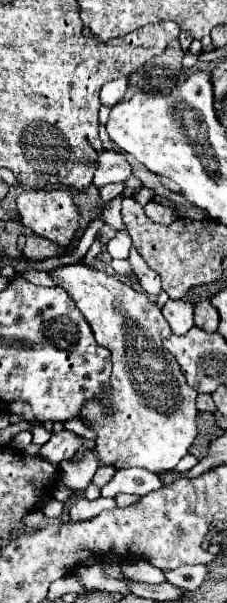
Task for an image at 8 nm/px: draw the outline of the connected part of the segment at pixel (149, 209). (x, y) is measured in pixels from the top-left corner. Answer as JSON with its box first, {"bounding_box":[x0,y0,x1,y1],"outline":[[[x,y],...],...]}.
{"bounding_box":[143,201,177,225],"outline":[[[151,201],[151,203],[147,203],[143,209],[145,209],[145,215],[147,215],[151,221],[155,221],[155,223],[169,225],[169,223],[177,221],[177,213],[175,213],[175,209],[171,209],[171,207],[165,207],[165,205],[157,203],[157,201]]]}

